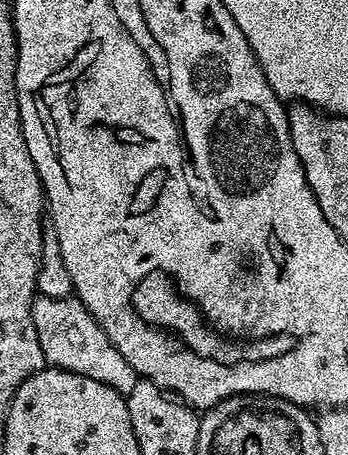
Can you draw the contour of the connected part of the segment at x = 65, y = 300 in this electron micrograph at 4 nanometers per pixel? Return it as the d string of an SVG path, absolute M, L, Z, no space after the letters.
M36 295L31 302L31 317L33 326L37 330L37 342L41 342L44 361L50 367L69 370L73 374L85 374L85 378L105 382L105 386L113 386L113 390L124 394L133 390L137 379L133 366L129 366L129 362L125 362L125 358L121 358L121 350L117 350L117 346L113 346L113 342L109 342L105 330L101 330L101 326L93 318L93 314L89 314L87 307L74 295L66 297Z

